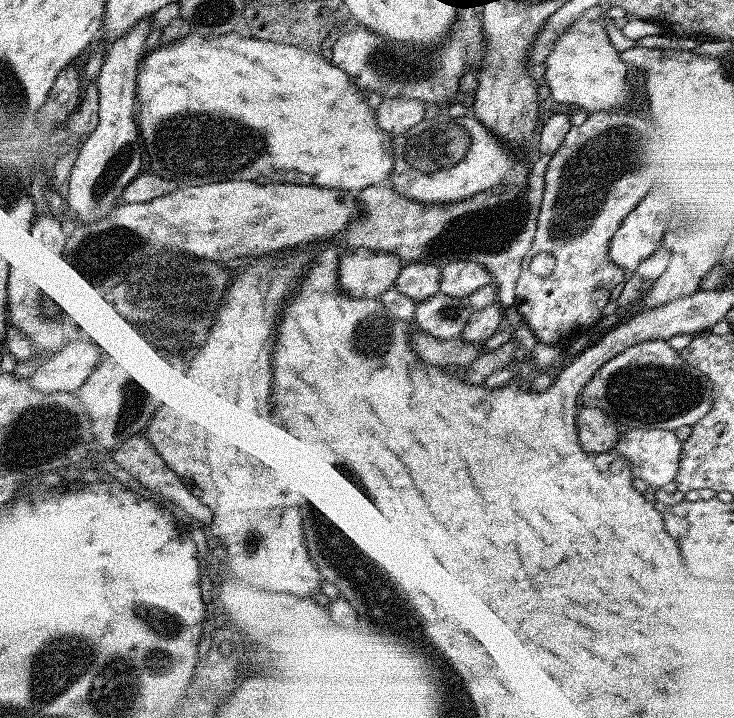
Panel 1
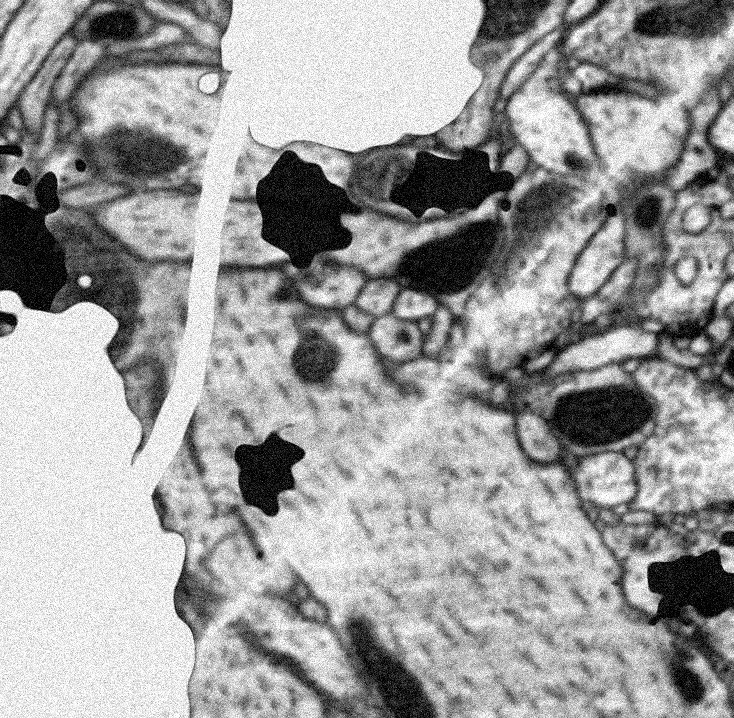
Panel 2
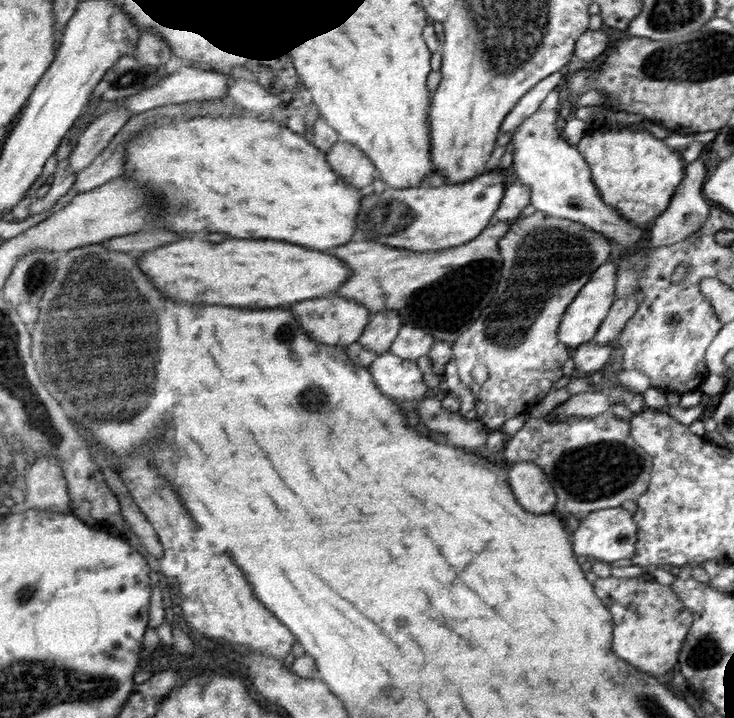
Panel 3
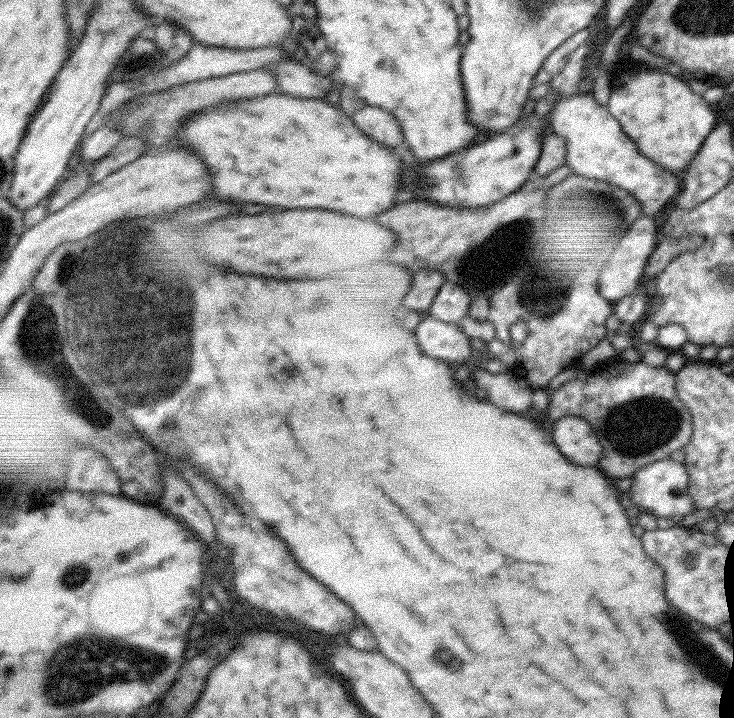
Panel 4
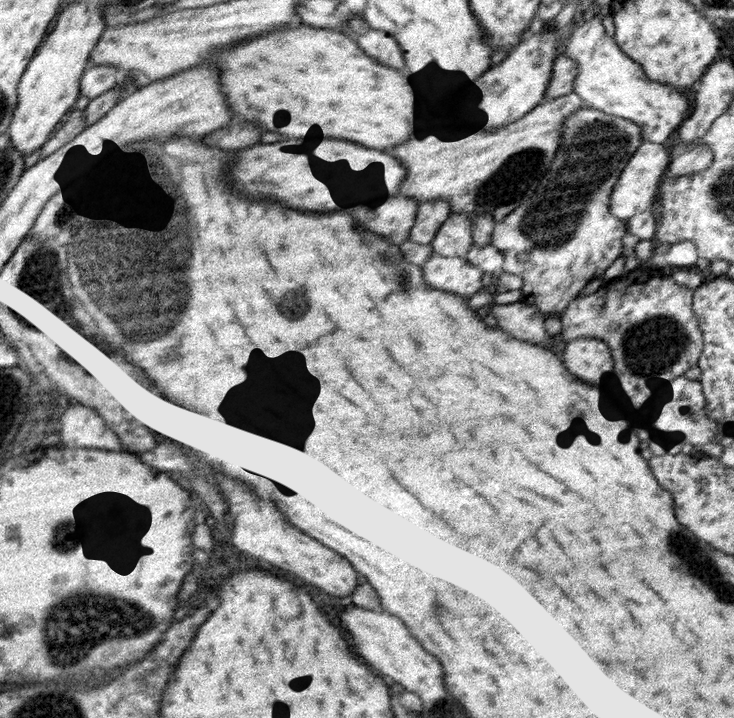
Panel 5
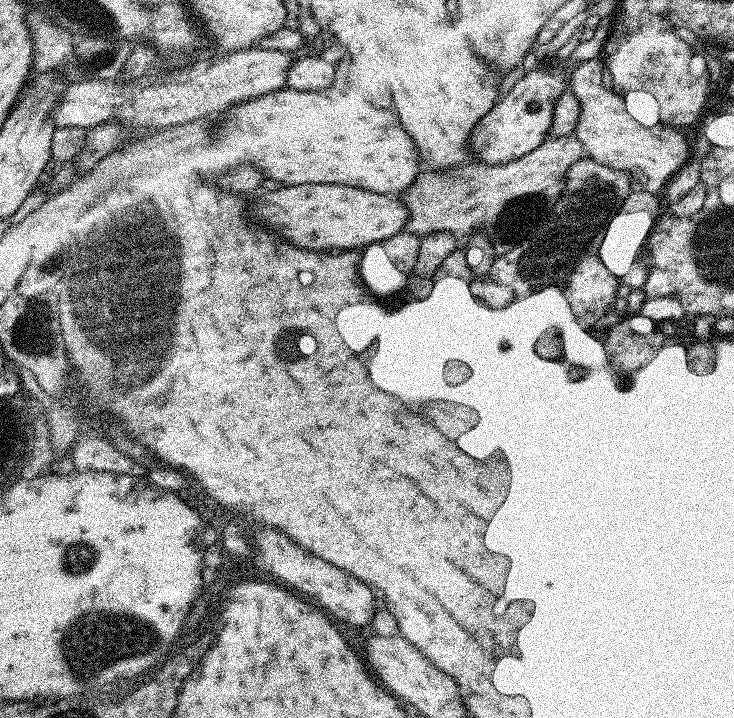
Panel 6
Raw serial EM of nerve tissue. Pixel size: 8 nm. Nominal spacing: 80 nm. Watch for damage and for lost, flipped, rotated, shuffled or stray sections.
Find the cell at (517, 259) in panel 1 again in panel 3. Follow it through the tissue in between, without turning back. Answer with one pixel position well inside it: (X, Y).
(443, 292)

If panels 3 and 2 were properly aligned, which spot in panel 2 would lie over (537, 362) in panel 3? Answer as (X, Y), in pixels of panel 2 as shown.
(549, 310)

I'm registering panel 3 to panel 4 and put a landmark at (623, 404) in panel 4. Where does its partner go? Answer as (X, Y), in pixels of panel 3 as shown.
(579, 448)

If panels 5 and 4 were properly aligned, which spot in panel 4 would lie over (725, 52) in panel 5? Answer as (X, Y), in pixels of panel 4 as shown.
(720, 127)

